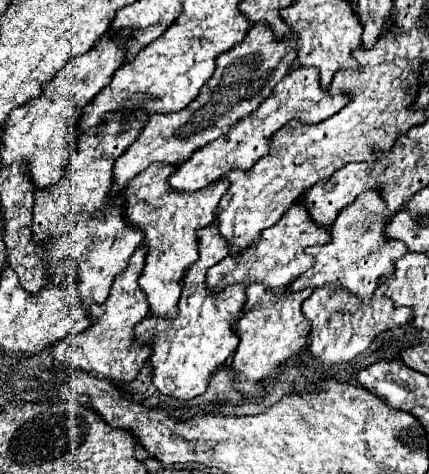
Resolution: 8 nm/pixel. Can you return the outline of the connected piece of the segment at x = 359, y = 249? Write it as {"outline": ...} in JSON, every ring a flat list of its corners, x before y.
{"outline":[[367,190,361,196,357,196,353,204,345,206,339,212,335,224,329,230,331,240,323,246,305,250,309,256,313,256,315,264,305,274,301,274,291,284,289,290,297,292,297,290,305,290,305,288,321,288,325,284,335,284,335,286,341,286,343,290,349,290,357,298,361,298,361,302,371,300,375,288,387,276,387,270,391,274,393,262,407,252,405,244,385,240,383,226,389,220,391,220,391,216,387,214,385,202,377,194,377,190]]}

